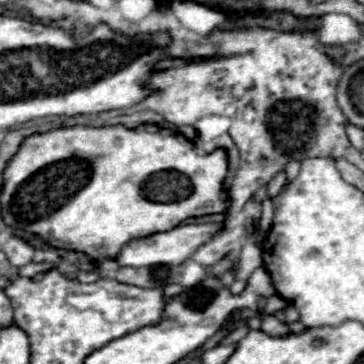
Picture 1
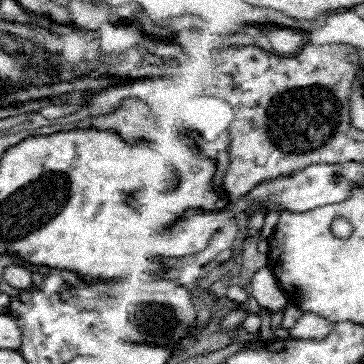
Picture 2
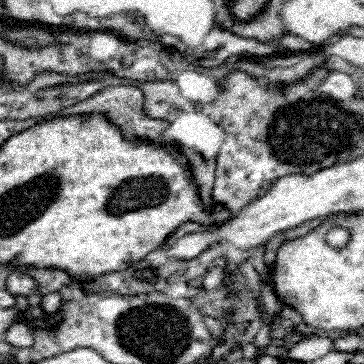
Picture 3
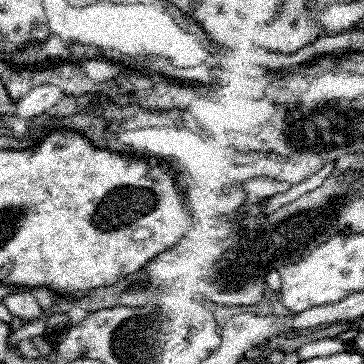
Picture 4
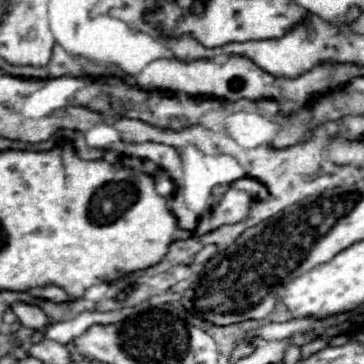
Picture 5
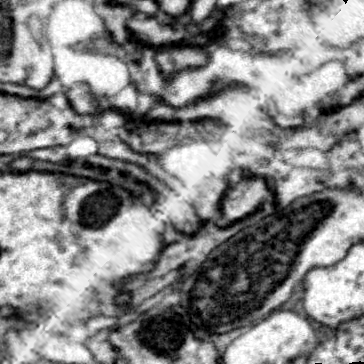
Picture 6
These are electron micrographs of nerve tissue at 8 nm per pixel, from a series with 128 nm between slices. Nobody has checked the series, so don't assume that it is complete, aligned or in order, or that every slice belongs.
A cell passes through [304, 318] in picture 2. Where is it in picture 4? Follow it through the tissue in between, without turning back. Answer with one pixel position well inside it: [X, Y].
[325, 347]

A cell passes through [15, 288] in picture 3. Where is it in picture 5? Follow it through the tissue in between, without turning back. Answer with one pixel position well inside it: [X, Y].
[33, 317]

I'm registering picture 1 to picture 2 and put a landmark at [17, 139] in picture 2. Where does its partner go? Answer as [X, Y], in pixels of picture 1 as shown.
[20, 130]

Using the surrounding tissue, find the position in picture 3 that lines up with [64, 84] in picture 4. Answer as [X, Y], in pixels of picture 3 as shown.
[66, 77]

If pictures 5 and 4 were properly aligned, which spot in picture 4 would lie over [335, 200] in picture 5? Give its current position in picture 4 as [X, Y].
[337, 193]

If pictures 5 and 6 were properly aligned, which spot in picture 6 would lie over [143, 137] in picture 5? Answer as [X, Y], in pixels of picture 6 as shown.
[137, 144]

